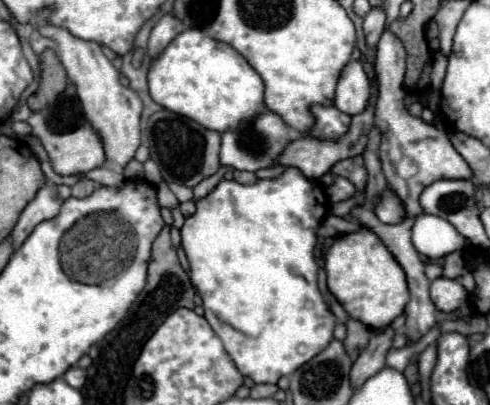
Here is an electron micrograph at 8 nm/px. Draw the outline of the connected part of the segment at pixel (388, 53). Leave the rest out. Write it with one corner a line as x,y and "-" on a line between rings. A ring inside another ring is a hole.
385,30
379,44
377,44
377,60
375,72
379,80
379,94
375,104
375,126
381,132
379,144
379,160
383,174
393,190
397,190
399,198
405,202
407,216
419,216
419,196
423,188
431,186
435,180
473,180
473,172
469,164
461,158
461,154
453,148
447,130
439,130
433,124
423,122
407,112
405,104
401,102
403,76
405,76
405,48
403,44
-
409,162
415,166
415,172
409,174

